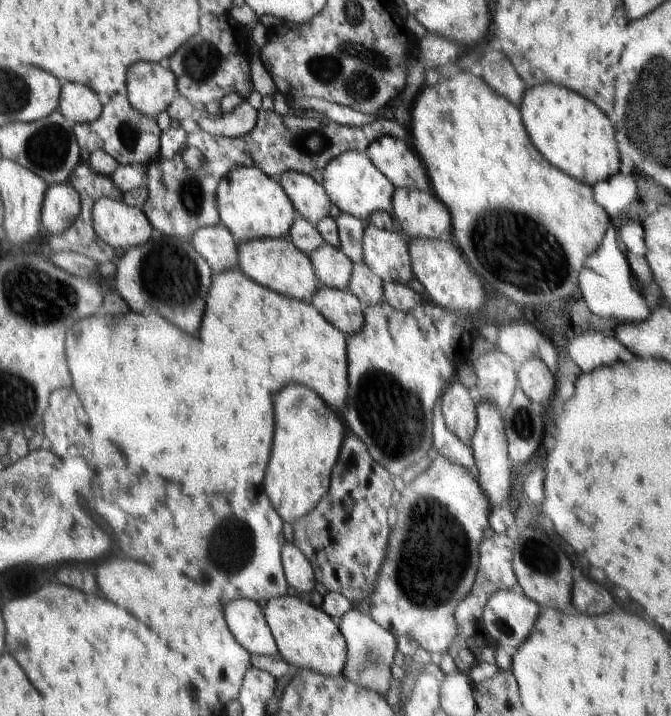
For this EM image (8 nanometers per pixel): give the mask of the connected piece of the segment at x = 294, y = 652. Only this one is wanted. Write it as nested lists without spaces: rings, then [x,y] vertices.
[[[286,593],[271,598],[263,609],[263,615],[276,641],[280,659],[322,676],[342,674],[346,662],[346,640],[338,625],[321,608],[316,608],[308,599]]]

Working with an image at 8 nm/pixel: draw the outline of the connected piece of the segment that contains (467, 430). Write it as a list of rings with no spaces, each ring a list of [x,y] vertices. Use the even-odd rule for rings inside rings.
[[[455,378],[443,391],[439,404],[448,430],[454,432],[460,442],[470,446],[477,427],[477,401],[470,396],[468,388]]]

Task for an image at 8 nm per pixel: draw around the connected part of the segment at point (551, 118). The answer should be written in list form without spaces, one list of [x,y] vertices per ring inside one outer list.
[[[554,83],[538,84],[525,90],[519,111],[537,151],[568,176],[594,186],[618,172],[621,158],[614,127],[604,112],[586,97]]]

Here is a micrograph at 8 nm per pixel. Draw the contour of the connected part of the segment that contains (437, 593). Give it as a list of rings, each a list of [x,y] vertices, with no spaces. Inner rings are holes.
[[[438,455],[424,472],[405,484],[398,504],[398,520],[390,532],[388,556],[380,570],[378,586],[370,598],[372,620],[394,636],[414,638],[426,652],[438,655],[448,652],[458,634],[454,611],[474,586],[480,543],[489,525],[491,509],[477,478],[444,456]]]

